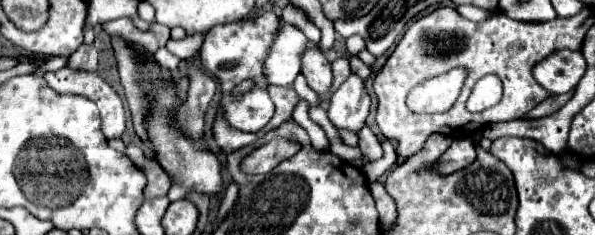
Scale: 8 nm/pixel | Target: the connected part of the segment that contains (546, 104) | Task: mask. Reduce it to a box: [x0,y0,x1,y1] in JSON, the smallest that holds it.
[520,93,574,119]

